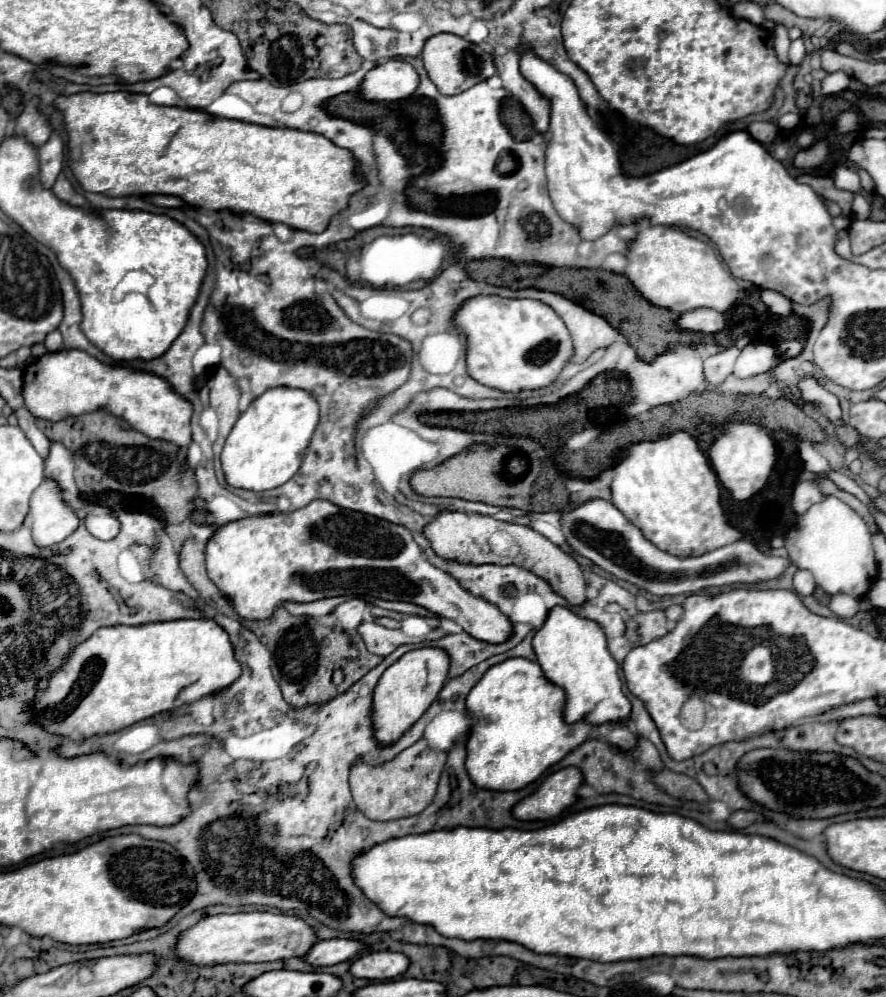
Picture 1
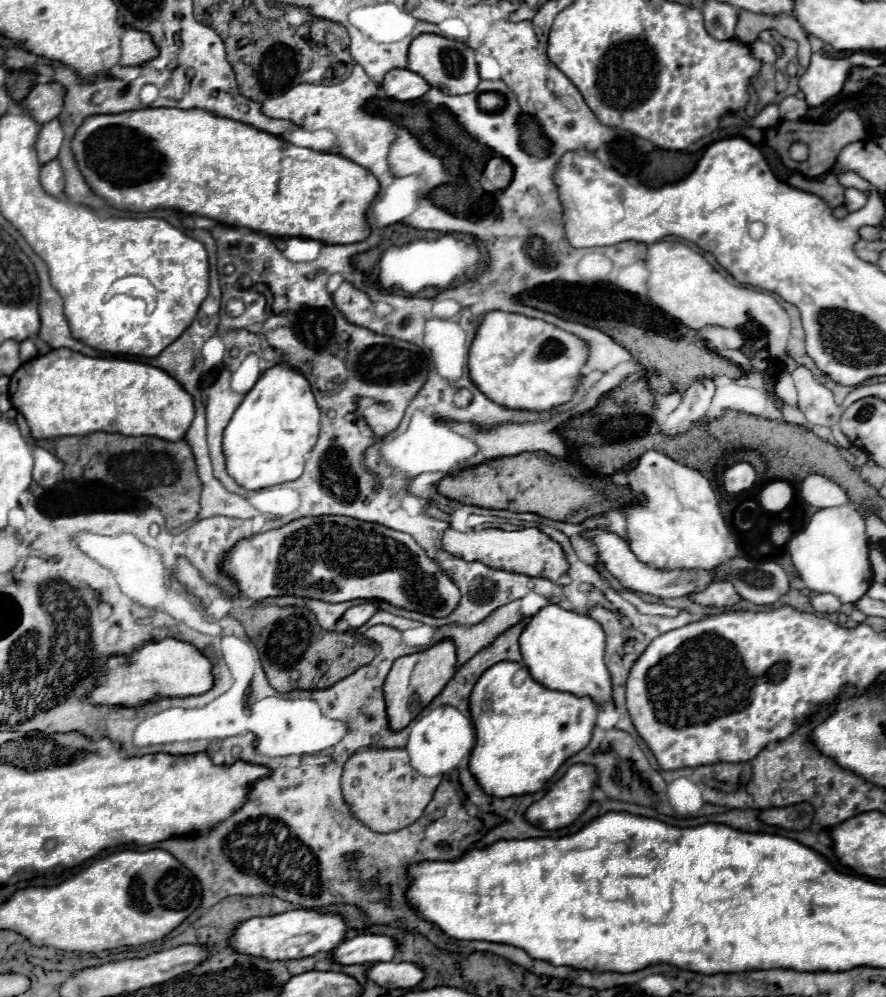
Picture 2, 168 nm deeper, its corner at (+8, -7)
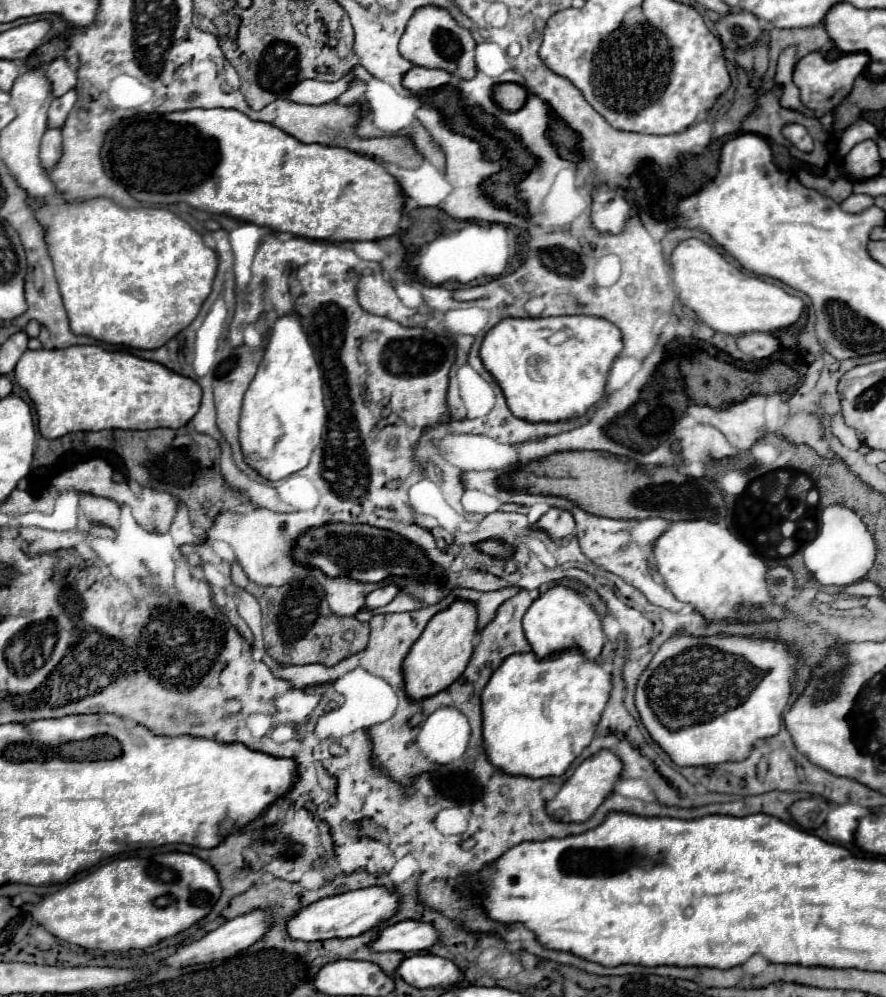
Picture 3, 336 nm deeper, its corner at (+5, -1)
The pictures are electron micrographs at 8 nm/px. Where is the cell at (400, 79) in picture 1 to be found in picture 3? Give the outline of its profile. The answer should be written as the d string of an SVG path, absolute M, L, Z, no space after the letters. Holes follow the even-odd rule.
M413 66L403 78L403 86L413 94L419 94L421 90L435 90L449 82L451 82L451 74L447 70L423 68L423 66Z

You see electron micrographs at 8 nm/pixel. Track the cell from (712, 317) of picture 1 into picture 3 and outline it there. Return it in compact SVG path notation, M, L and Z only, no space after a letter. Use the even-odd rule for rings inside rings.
M747 334L747 336L737 338L737 346L751 358L761 360L761 358L769 358L773 352L777 352L781 348L781 342L773 334Z

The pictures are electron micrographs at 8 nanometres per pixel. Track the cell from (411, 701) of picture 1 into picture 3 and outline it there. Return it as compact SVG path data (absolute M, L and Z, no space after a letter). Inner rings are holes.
M455 600L449 608L437 612L419 640L409 650L403 662L405 690L409 698L421 700L451 686L467 668L473 654L473 640L477 636L477 606L467 600Z

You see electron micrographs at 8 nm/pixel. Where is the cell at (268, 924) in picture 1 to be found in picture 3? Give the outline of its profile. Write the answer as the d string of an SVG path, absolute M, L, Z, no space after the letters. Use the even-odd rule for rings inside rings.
M369 886L359 888L353 892L337 894L331 898L323 898L321 902L315 902L313 906L307 906L301 910L295 918L289 920L287 932L291 938L311 942L311 940L329 940L329 938L349 938L363 934L385 920L389 920L401 906L401 896L385 886Z

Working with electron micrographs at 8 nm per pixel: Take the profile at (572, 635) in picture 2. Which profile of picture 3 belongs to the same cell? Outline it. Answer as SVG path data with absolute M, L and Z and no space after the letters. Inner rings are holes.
M553 586L545 594L541 594L525 612L523 630L525 630L525 638L529 640L533 652L539 658L575 646L581 648L587 658L595 660L599 658L601 648L607 640L601 628L601 618L597 616L593 606L583 598L583 594L579 594L569 586Z

